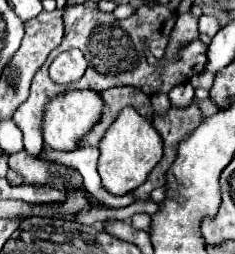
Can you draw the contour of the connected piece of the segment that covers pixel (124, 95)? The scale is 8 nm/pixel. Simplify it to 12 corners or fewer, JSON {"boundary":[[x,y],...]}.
{"boundary":[[134,87],[102,91],[106,105],[100,125],[80,141],[98,145],[116,113],[130,105],[140,115],[150,109],[150,97]]}

